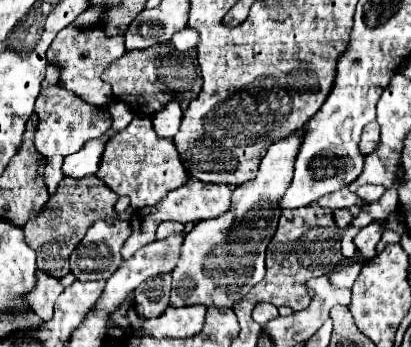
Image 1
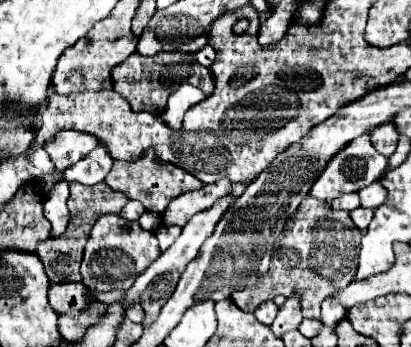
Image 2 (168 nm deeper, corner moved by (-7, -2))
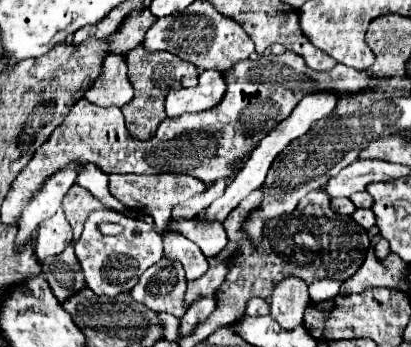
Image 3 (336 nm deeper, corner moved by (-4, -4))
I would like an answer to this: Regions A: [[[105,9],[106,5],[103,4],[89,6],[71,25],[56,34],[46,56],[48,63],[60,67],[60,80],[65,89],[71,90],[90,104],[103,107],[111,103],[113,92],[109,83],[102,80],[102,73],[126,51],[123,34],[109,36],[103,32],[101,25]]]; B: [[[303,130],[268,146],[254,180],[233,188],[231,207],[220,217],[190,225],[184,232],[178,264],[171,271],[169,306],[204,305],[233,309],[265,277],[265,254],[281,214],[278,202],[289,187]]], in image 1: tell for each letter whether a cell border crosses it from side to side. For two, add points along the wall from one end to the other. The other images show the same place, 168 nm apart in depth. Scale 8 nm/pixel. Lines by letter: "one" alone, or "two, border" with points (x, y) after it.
A: one
B: one

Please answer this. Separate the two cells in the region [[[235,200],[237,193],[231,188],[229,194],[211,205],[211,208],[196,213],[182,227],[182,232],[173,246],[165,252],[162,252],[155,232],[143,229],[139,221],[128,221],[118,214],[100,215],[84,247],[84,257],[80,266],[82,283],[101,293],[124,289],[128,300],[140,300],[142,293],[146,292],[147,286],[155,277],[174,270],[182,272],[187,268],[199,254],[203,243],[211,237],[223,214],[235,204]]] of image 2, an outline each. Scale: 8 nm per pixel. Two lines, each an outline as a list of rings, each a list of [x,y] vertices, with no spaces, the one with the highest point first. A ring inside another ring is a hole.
[[[231,188],[229,194],[227,194],[226,197],[223,197],[222,200],[218,200],[214,205],[211,205],[211,208],[196,213],[194,217],[191,217],[189,222],[182,227],[182,232],[175,240],[173,246],[171,246],[169,250],[162,252],[155,261],[151,262],[151,265],[147,266],[147,269],[144,269],[143,273],[135,278],[135,281],[132,282],[132,286],[126,290],[128,300],[140,300],[142,293],[146,292],[147,286],[155,280],[155,277],[174,270],[179,272],[184,271],[185,268],[187,268],[187,265],[199,254],[203,243],[211,237],[212,232],[215,231],[215,226],[217,226],[217,223],[219,223],[223,214],[227,213],[229,208],[235,204],[235,200],[237,200],[237,193],[235,193],[235,189]]]
[[[118,214],[100,215],[89,233],[80,266],[82,283],[101,293],[128,290],[139,274],[162,253],[155,232],[143,229],[139,221],[128,221]]]

